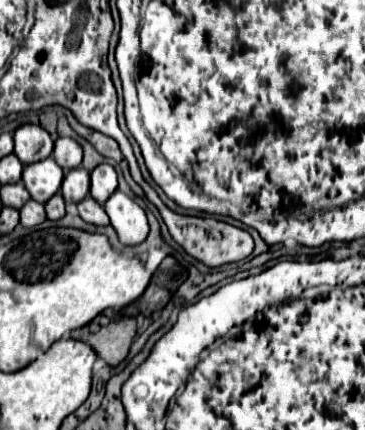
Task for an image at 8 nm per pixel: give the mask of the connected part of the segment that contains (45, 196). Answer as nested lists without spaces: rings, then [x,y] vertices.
[[[51,156],[23,168],[23,184],[37,202],[47,202],[61,188],[61,182],[63,170]]]

